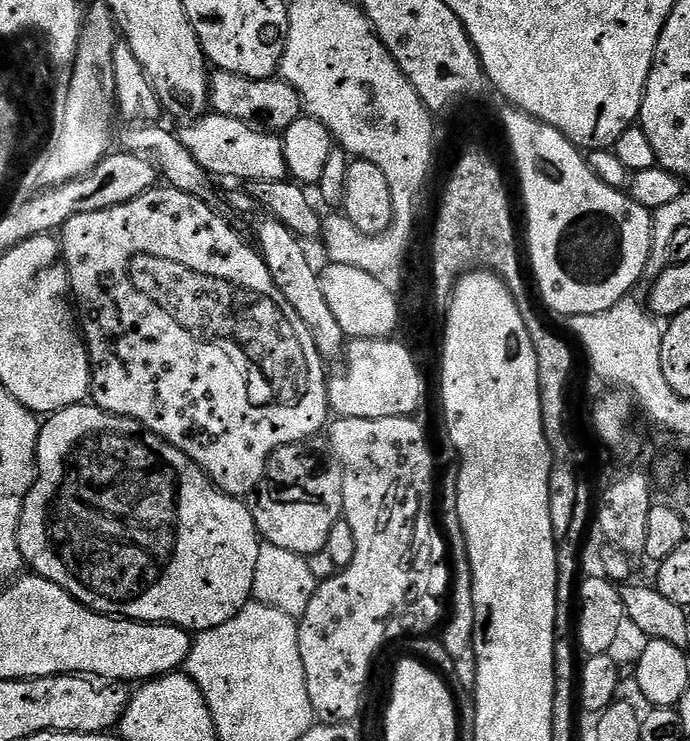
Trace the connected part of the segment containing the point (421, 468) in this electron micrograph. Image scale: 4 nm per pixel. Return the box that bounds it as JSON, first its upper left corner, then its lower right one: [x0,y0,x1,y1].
[298,416,450,722]

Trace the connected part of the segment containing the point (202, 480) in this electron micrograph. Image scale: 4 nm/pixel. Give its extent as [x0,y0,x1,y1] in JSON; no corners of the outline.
[18,402,262,634]

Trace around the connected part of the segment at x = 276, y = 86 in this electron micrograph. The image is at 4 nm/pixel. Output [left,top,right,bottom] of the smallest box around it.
[208,70,302,134]

